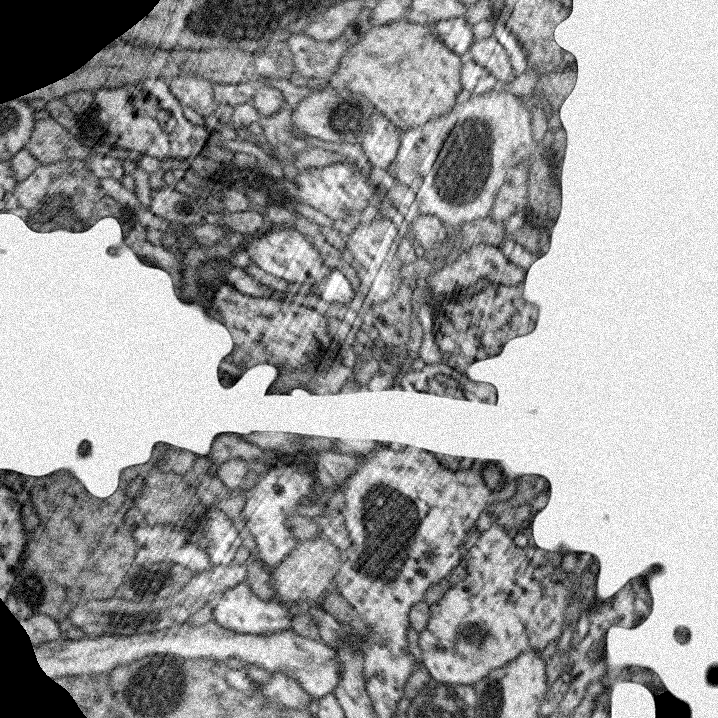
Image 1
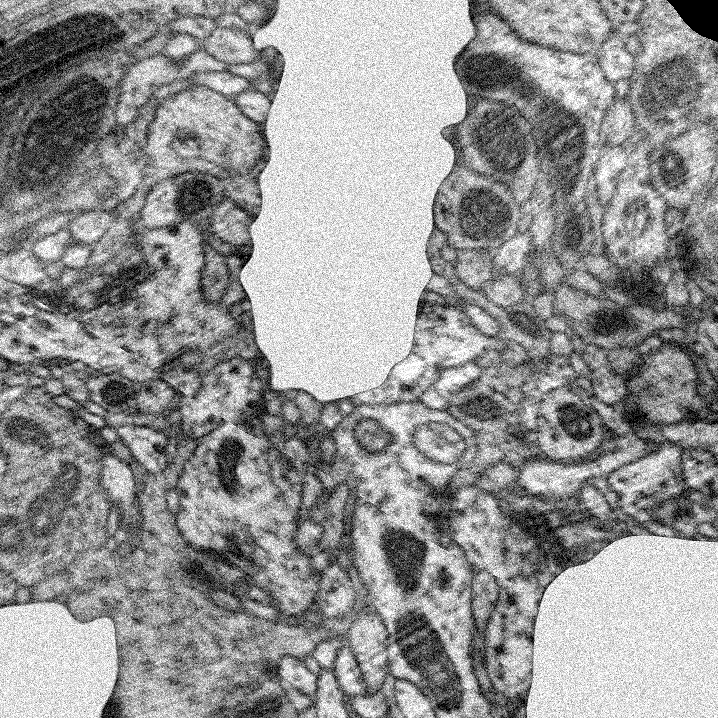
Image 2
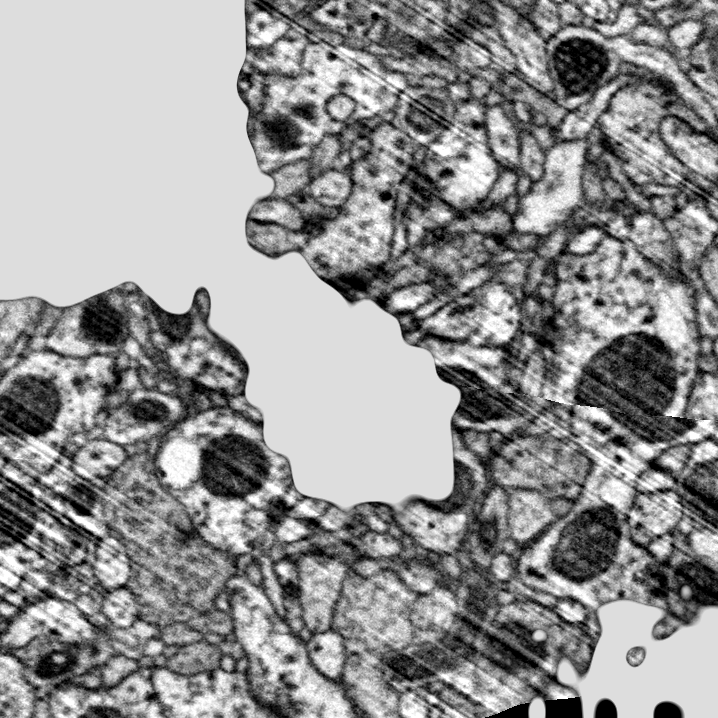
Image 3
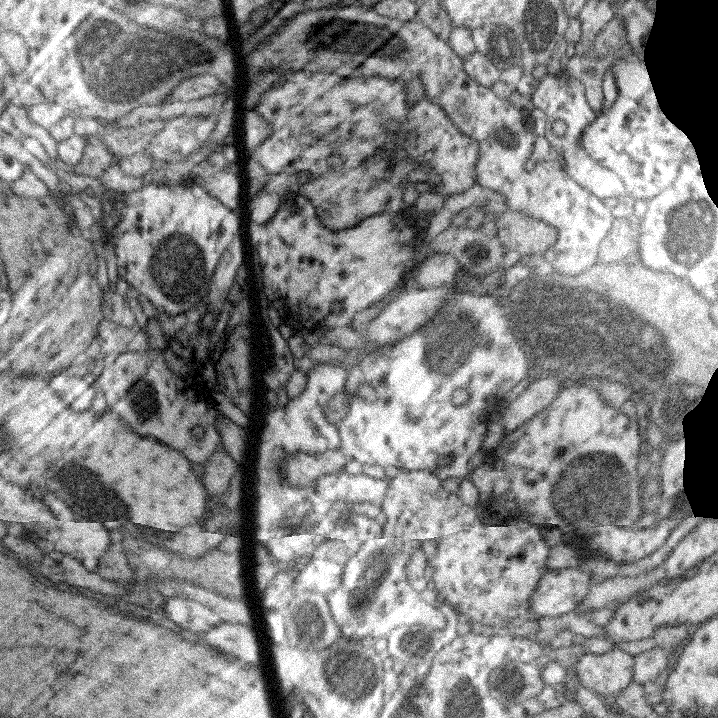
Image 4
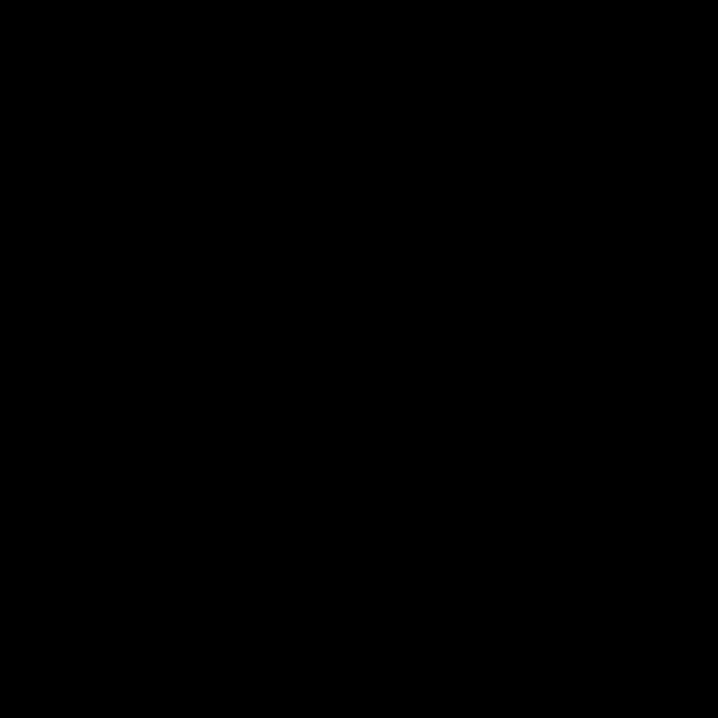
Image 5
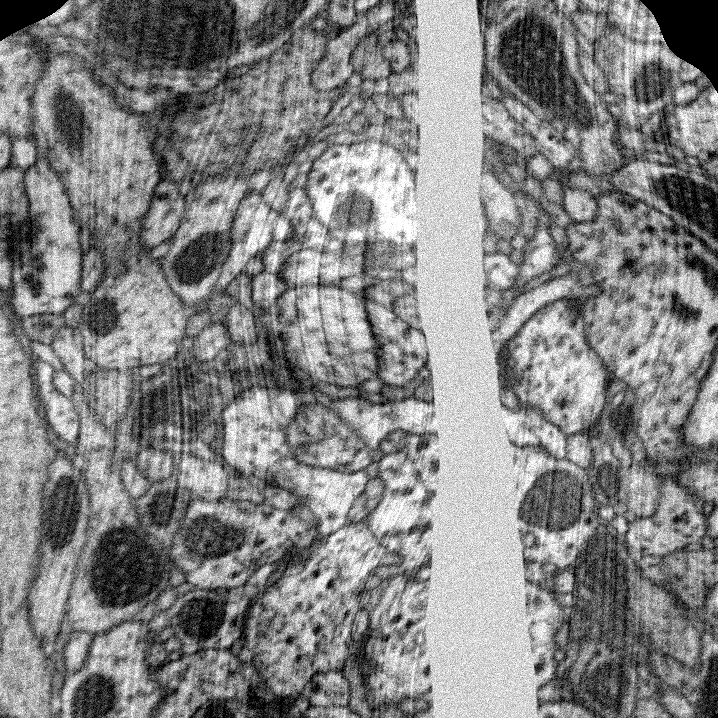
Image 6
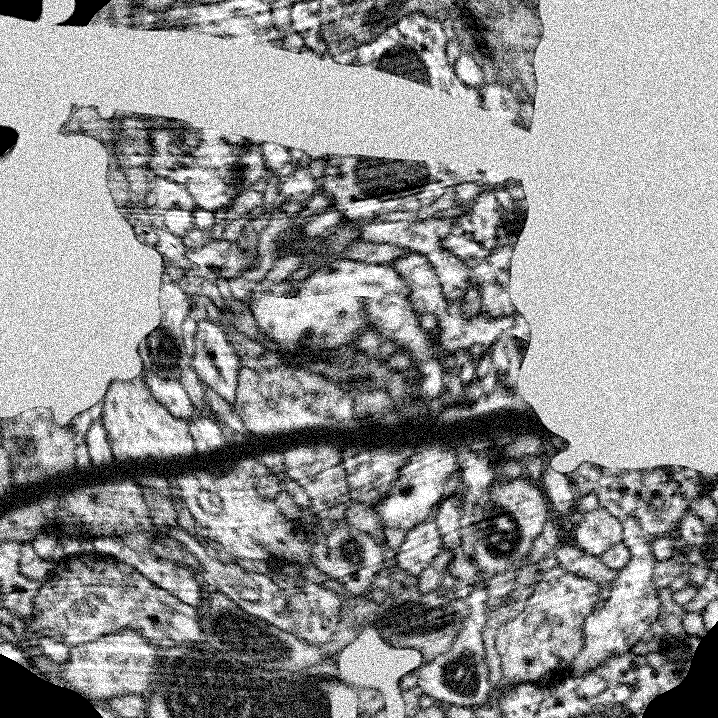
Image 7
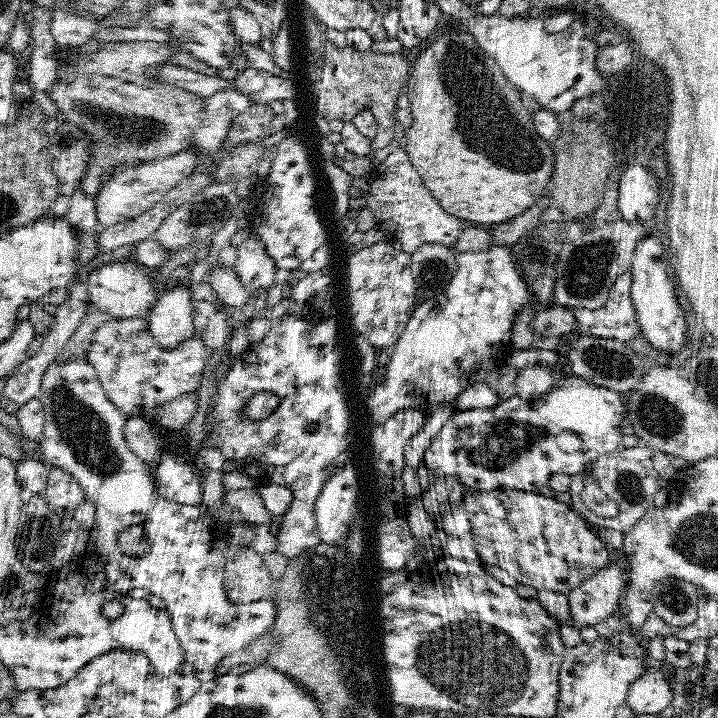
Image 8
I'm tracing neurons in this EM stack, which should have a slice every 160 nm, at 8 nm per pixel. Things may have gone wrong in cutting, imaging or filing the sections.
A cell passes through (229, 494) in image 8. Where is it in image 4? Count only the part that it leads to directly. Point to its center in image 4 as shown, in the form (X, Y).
(483, 255)

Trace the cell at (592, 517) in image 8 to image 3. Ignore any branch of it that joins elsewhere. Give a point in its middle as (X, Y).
(147, 411)

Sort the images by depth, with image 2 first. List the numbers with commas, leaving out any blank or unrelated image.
2, 1, 7, 3, 6, 4, 8

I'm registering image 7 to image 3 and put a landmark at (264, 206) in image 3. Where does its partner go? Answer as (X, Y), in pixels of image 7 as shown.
(242, 432)

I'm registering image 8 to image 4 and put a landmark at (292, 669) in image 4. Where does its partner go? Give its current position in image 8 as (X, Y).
(648, 354)

